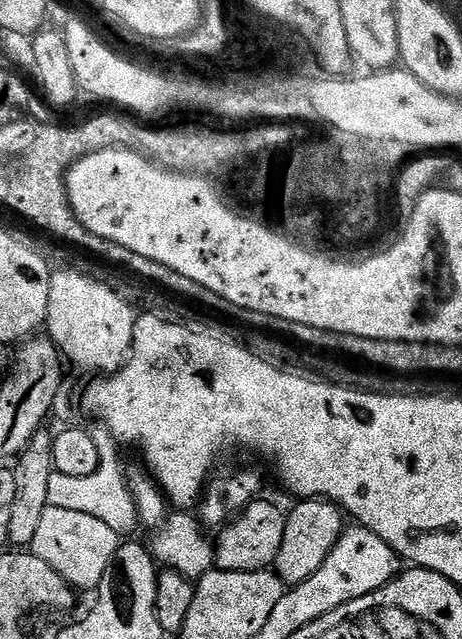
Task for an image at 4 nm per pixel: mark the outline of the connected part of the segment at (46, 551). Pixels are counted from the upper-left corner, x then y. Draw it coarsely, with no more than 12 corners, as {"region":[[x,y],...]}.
{"region":[[49,507],[31,552],[93,591],[122,538],[100,519]]}

